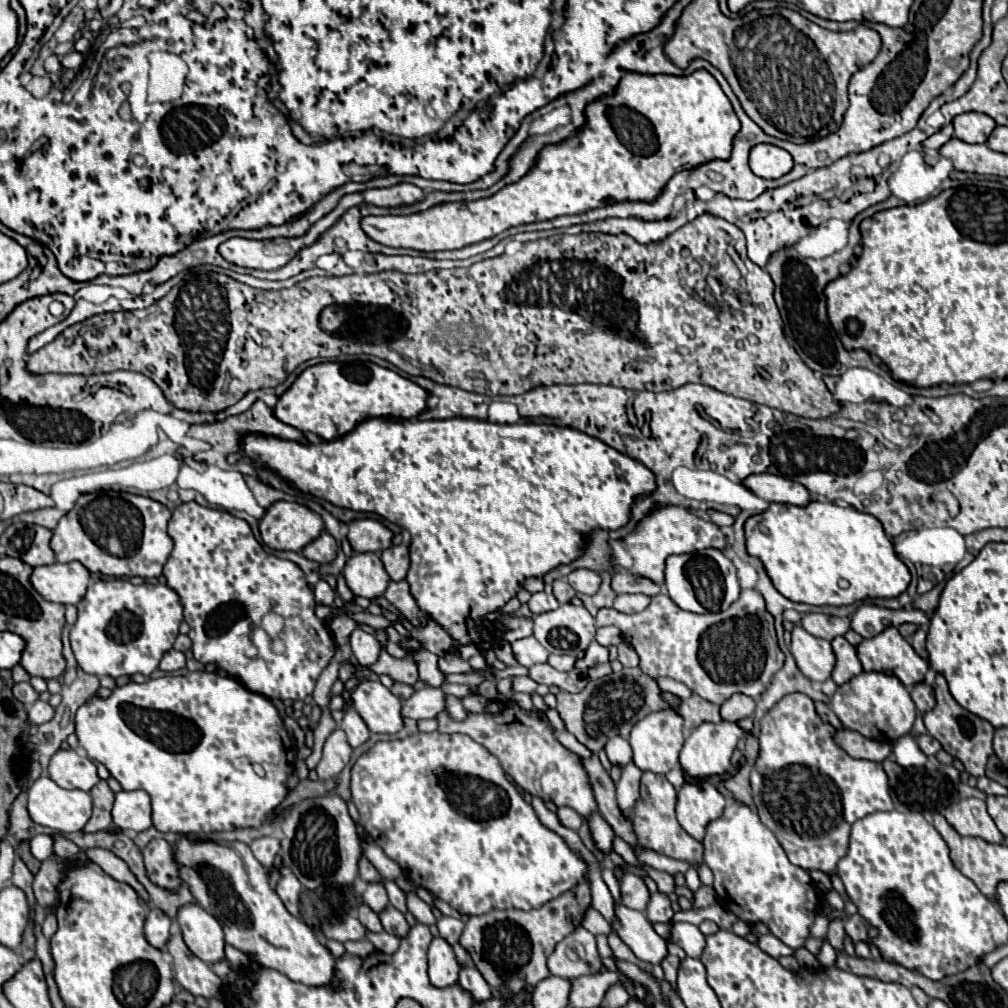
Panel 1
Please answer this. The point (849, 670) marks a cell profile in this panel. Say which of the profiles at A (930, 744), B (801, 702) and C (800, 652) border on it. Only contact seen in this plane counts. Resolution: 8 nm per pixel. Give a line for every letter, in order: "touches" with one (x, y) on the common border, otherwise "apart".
A: apart
B: apart
C: touches (835, 659)

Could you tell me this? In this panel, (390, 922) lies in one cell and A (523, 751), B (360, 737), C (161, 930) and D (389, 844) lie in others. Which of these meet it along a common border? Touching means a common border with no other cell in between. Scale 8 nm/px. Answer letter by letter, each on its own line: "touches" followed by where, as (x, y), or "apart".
A: apart
B: apart
C: apart
D: apart

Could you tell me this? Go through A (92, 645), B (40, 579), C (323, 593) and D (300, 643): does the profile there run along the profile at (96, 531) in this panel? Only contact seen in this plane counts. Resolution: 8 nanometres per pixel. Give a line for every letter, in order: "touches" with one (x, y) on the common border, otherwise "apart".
A: touches (117, 577)
B: touches (79, 562)
C: apart
D: touches (171, 540)

